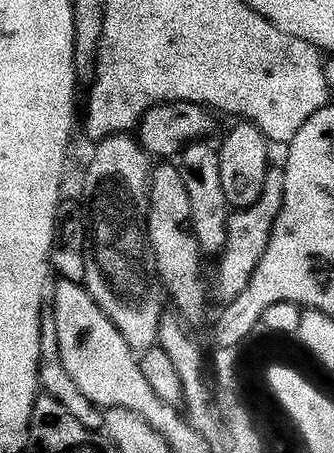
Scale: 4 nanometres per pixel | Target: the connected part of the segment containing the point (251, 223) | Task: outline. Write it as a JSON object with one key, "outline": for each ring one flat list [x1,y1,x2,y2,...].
{"outline":[[269,167,262,198,258,198,258,202,252,208,239,213,239,225,237,227,235,225,229,231,228,244,218,257,220,269,216,272,216,292,224,299,224,302,236,300,250,286,252,275,262,262,262,254,266,254,266,246,270,242,272,231,278,222,278,214,284,205,285,194,286,174,283,167]]}

